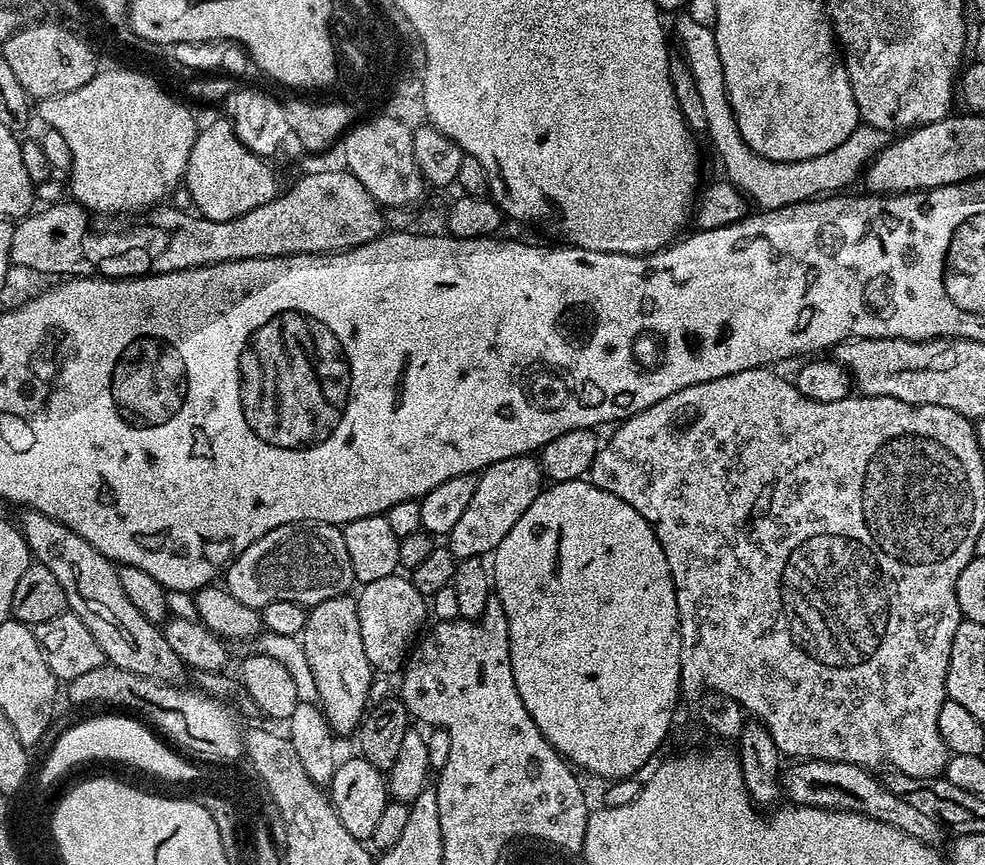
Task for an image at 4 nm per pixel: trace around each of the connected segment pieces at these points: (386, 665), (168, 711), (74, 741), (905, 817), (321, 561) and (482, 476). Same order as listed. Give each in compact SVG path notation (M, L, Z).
M393 574L363 585L360 596L357 595L356 598L364 653L370 662L370 667L377 673L392 674L395 672L396 674L403 667L409 648L423 629L422 624L425 616L426 618L428 616L427 599L412 584L411 579L408 579L405 575L404 577L400 575L402 574Z
M107 662L102 666L94 666L94 670L86 674L78 674L78 678L67 681L66 688L68 700L72 704L109 704L112 707L109 709L139 714L165 741L171 742L185 753L196 748L219 755L226 762L241 759L242 728L236 725L237 713L219 699L209 698L195 691L179 692L179 687L130 674L130 670L122 670Z
M128 714L108 715L112 716L96 716L93 720L84 720L81 724L66 729L53 742L44 764L38 768L38 772L44 775L44 781L54 780L64 768L68 768L68 764L72 765L72 761L94 756L107 756L116 764L129 764L130 767L137 768L148 776L157 776L160 780L185 782L188 777L193 776L190 762L175 747L165 743L147 723Z
M806 758L791 764L794 765L789 769L787 767L781 775L783 793L791 803L862 813L876 821L886 822L887 825L892 825L924 843L936 844L944 834L943 825L931 818L930 814L915 809L910 802L898 798L896 794L885 788L881 781L879 783L872 777L875 775L869 769L858 767L854 763L826 759Z
M283 524L278 530L270 530L258 542L246 546L242 554L233 560L226 569L226 587L228 593L238 602L257 610L264 608L270 602L294 602L305 606L313 606L335 596L343 596L354 584L350 553L346 551L346 538L343 531L335 524Z
M535 455L515 456L502 462L494 462L479 473L474 495L462 513L462 518L454 525L446 537L446 547L457 561L468 560L471 556L480 556L485 548L488 554L496 551L496 547L510 534L514 522L530 510L534 498L539 496L546 477L540 461Z

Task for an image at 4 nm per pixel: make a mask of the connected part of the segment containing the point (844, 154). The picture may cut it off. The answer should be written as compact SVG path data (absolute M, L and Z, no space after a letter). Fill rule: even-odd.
M686 14L676 24L676 36L680 39L679 51L682 53L688 68L698 82L698 94L702 94L702 102L706 106L708 119L707 131L712 132L712 144L716 152L732 164L730 179L757 209L767 210L797 204L803 200L814 200L825 194L836 194L852 179L859 177L872 162L872 157L884 147L885 133L878 128L861 126L855 128L842 142L842 146L834 146L834 150L826 150L826 154L818 154L818 158L806 158L793 164L783 164L777 160L767 160L758 155L738 134L734 134L736 119L728 101L726 82L722 74L722 58L718 58L718 42L713 29L698 26Z

